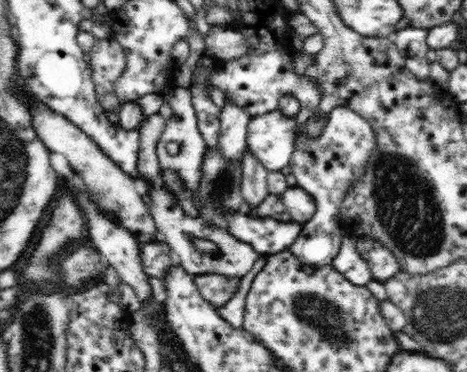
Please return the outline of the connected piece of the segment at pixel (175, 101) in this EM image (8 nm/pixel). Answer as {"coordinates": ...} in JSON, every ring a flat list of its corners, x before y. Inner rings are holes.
{"coordinates":[[175,88,173,92,166,96,166,102,170,104,173,109,173,116,167,120,165,130,163,134,159,136,157,140,157,156,159,157,161,170,168,170,172,174,178,176,180,180,180,187,187,192,189,196,197,198,197,192,201,190,201,178,203,178,203,162,205,162,205,156,209,152,210,146,207,145,203,135,199,130,199,124,197,119,197,113,193,108,193,101,191,91,187,88],[169,142,177,142,179,144,180,151,176,156,171,156,167,153,167,144]]}

